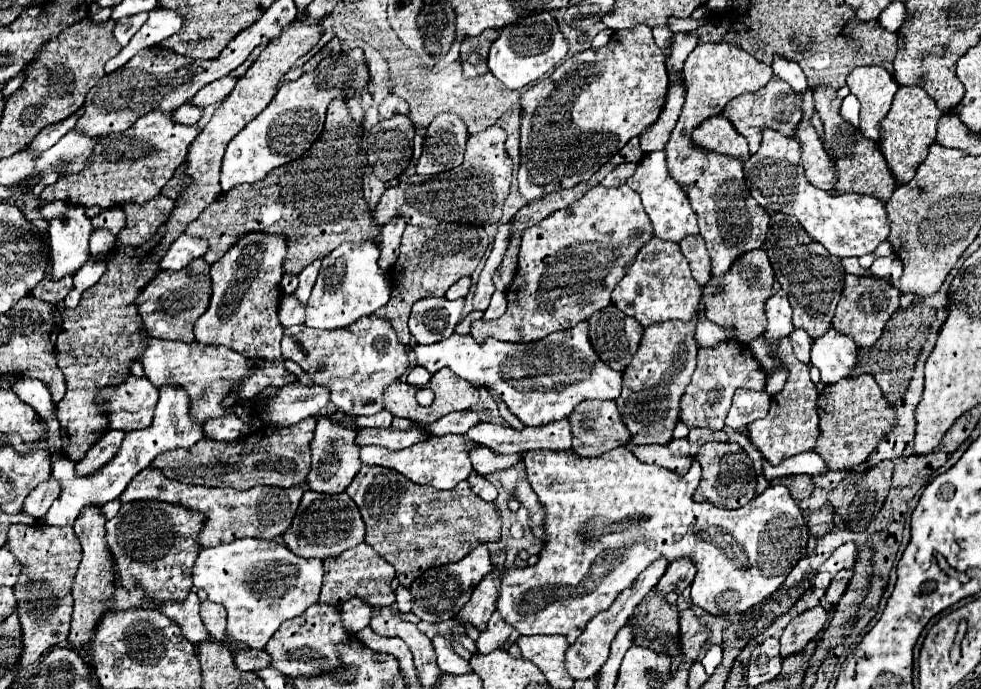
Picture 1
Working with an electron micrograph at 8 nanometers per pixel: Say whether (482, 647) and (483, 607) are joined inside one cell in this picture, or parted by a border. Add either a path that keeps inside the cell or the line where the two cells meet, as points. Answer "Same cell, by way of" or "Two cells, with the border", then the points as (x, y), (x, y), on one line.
Two cells, with the border (479, 633), (487, 628), (491, 615), (496, 610), (498, 610)

